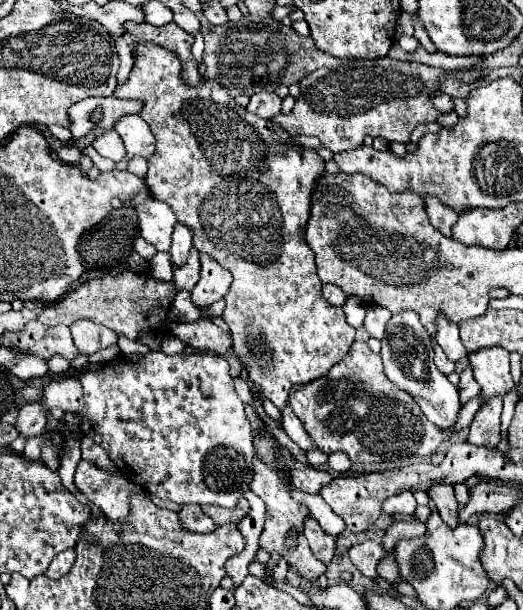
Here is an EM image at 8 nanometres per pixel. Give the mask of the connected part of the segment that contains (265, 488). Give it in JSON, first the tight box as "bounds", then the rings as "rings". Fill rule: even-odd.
{"bounds":[250,457,326,583],"rings":[[[254,457],[252,461],[254,465],[254,481],[250,483],[250,489],[262,497],[262,501],[266,503],[266,523],[264,523],[264,531],[260,535],[260,549],[264,551],[276,551],[280,557],[286,559],[288,567],[294,569],[302,579],[314,583],[324,571],[326,571],[326,565],[320,563],[314,553],[310,551],[308,547],[308,541],[304,537],[304,519],[308,517],[308,509],[304,505],[298,505],[292,497],[290,497],[290,491],[288,491],[288,485],[280,471],[274,469],[274,467],[268,467],[264,465],[258,457]]]}

